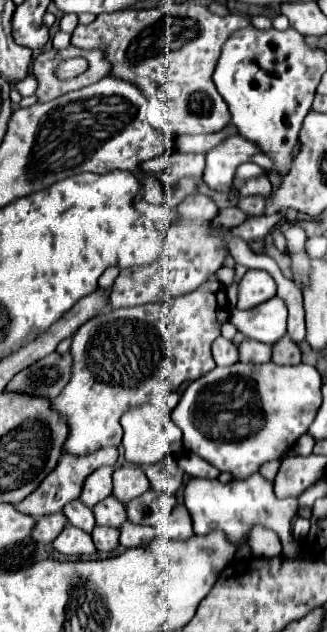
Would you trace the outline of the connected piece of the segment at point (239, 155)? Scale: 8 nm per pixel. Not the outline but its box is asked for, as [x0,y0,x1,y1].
[205,134,271,192]

